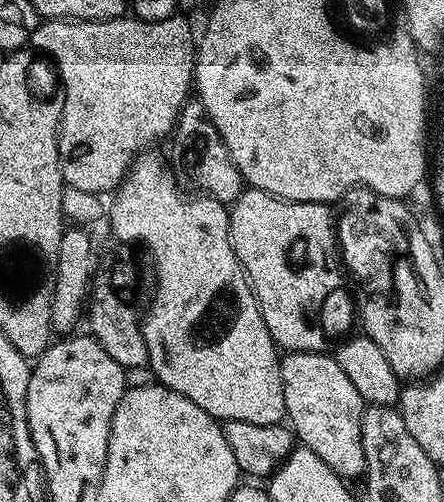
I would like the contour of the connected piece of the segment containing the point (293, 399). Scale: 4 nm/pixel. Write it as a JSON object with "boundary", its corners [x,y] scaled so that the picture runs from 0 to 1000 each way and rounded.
{"boundary":[[[655,699],[635,705],[631,719],[642,825],[655,845],[662,869],[673,876],[676,888],[700,894],[700,902],[709,902],[709,910],[725,914],[770,954],[779,958],[811,956],[822,944],[813,833],[827,805],[809,791],[800,767],[791,767],[782,743],[773,743],[773,735],[764,735],[759,717],[748,705],[721,699]]]}

